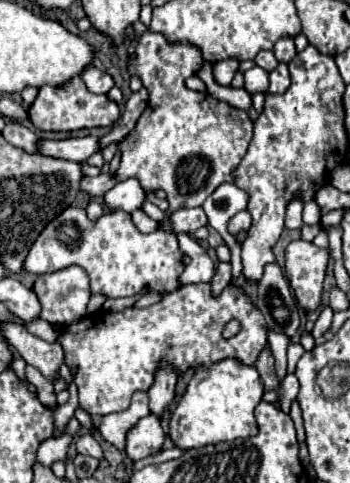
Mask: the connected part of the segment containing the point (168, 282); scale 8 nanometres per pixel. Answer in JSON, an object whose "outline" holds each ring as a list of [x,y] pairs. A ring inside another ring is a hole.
{"outline":[[[68,207],[60,217],[50,221],[40,237],[34,241],[24,269],[34,275],[54,273],[70,265],[80,265],[92,283],[92,293],[104,293],[106,297],[130,297],[144,285],[150,285],[152,293],[172,293],[180,287],[178,275],[184,271],[180,263],[180,249],[176,235],[154,231],[140,233],[130,215],[124,211],[112,211],[102,215],[96,223],[86,217],[84,209]]]}

